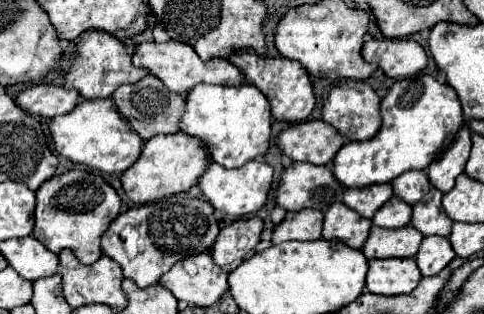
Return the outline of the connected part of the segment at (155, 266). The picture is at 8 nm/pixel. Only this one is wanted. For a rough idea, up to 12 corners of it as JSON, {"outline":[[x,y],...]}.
{"outline":[[205,199],[119,213],[101,249],[149,287],[215,243]]}

